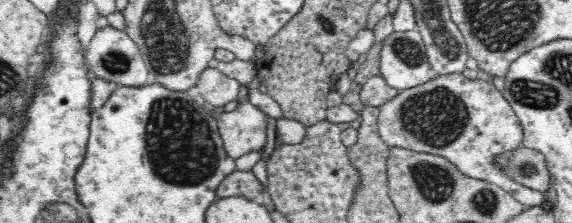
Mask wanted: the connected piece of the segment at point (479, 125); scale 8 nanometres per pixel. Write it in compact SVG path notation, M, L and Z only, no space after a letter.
M461 73L457 75L439 76L418 87L401 90L391 101L379 108L378 130L383 142L392 148L409 149L417 153L431 153L446 157L465 175L489 182L503 188L509 195L520 201L525 207L541 206L546 203L546 194L536 192L515 180L509 172L508 165L500 161L506 154L513 154L522 147L524 141L523 126L504 96L485 77L471 81Z

